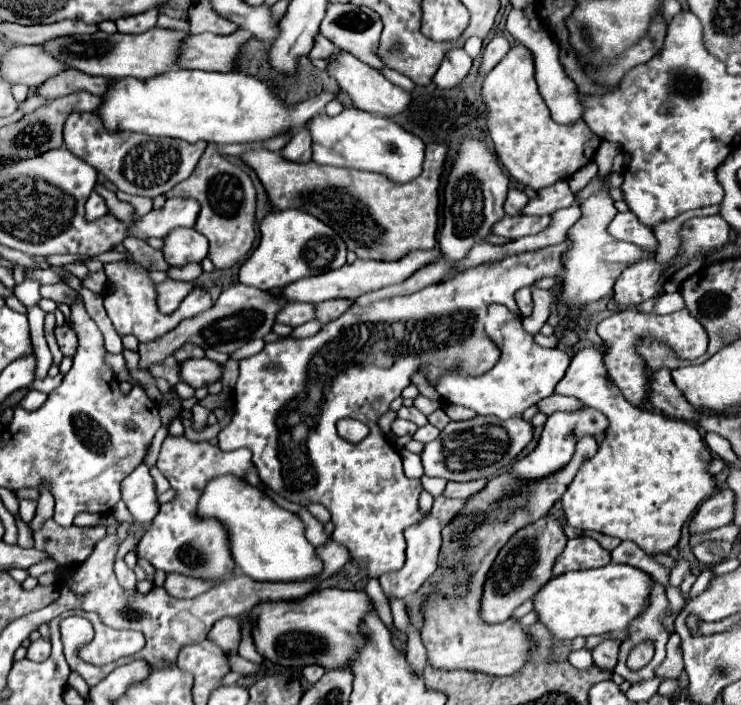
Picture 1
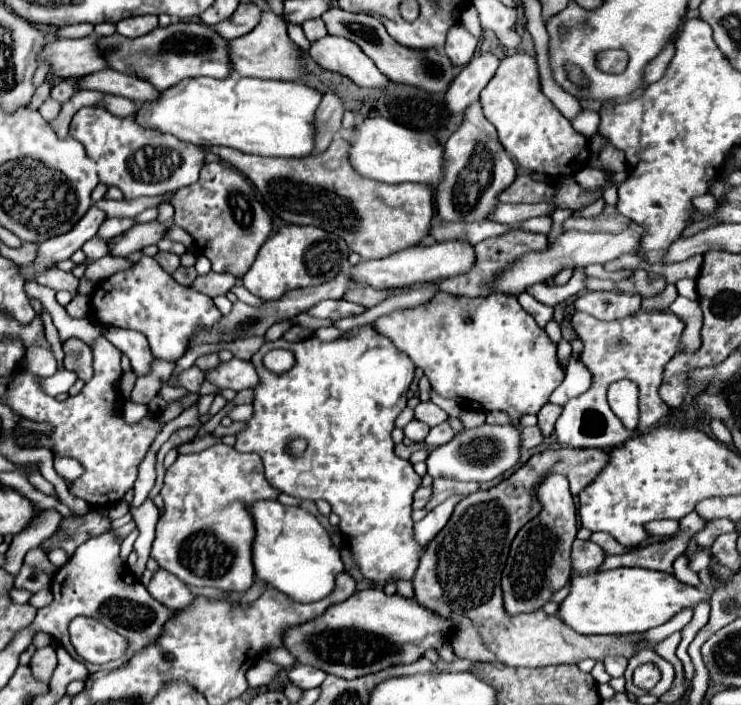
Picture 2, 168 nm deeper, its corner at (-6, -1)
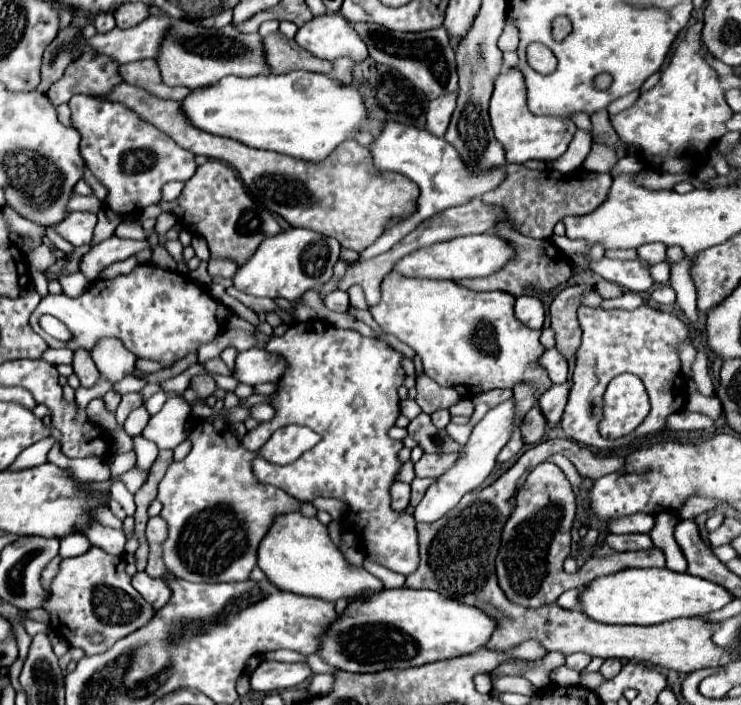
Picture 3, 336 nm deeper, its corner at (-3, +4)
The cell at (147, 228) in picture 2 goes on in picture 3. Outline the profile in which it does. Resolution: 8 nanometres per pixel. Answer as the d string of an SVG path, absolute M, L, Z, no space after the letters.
M111 236L107 240L103 240L101 244L93 246L81 260L81 272L83 276L93 282L99 278L99 272L119 260L125 260L133 254L137 254L139 250L145 250L150 247L148 242L127 240L127 238L119 238L119 236Z

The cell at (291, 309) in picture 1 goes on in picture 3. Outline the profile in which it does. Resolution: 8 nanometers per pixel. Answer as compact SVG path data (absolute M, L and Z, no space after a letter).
M341 290L329 292L327 296L323 296L323 302L329 310L335 310L335 312L347 312L349 310L349 296L347 296L347 292L341 292Z

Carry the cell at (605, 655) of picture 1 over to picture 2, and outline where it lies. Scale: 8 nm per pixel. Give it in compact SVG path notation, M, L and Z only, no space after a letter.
M606 657L604 665L606 665L606 673L610 677L622 677L624 671L626 671L628 659L624 659L624 657Z

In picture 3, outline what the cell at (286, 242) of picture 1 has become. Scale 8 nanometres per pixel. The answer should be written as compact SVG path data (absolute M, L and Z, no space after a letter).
M289 228L265 238L251 260L235 272L233 284L237 290L251 296L285 298L289 302L299 302L307 290L317 290L325 282L329 282L329 278L333 276L333 266L339 260L339 252L341 246L335 238L327 238L307 228Z

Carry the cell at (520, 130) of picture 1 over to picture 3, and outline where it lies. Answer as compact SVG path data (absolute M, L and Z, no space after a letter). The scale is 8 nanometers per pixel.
M507 68L495 78L495 88L493 96L489 102L489 118L491 126L495 132L495 138L503 144L507 162L517 162L523 164L527 160L543 160L543 162L553 162L557 160L569 146L573 134L575 134L575 124L571 118L561 118L561 116L535 116L527 108L525 100L525 78L519 68Z

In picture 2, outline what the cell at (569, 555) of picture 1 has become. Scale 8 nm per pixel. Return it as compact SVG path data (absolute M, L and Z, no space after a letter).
M576 539L572 545L572 567L578 573L594 573L604 561L604 551L592 541Z

